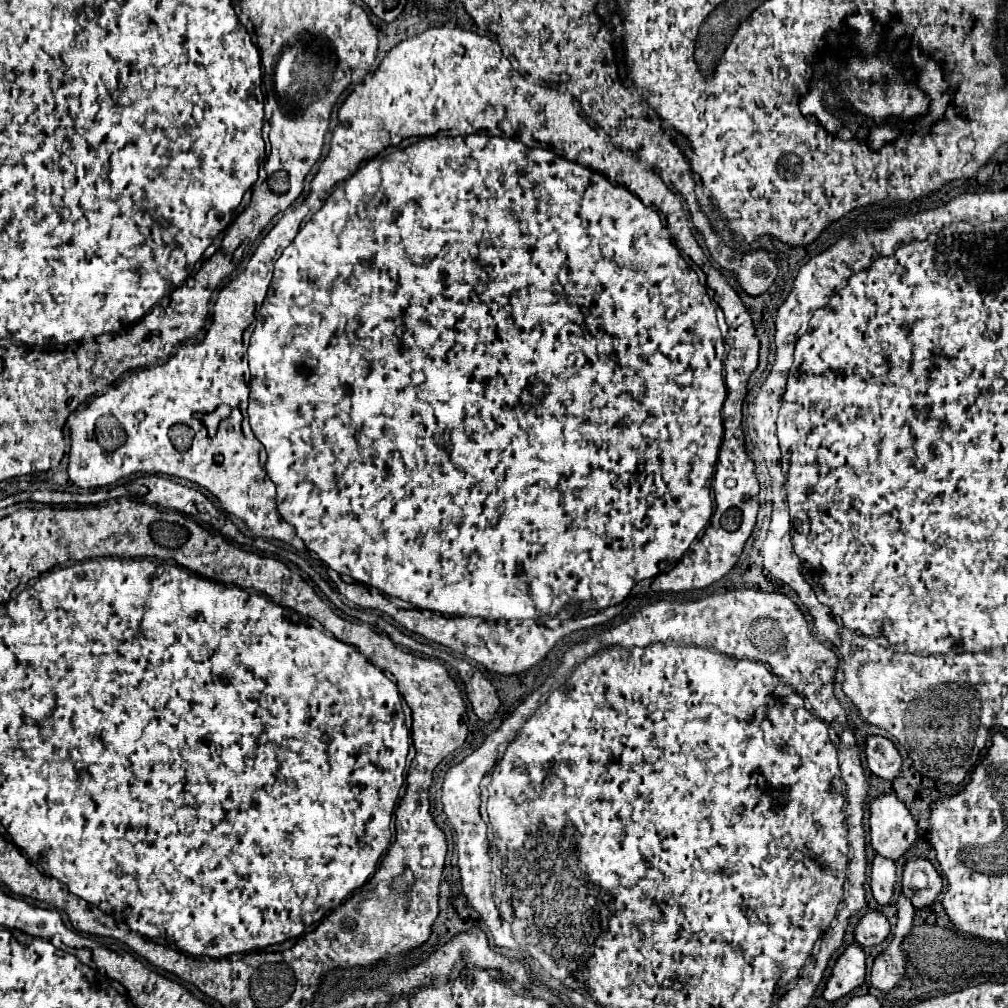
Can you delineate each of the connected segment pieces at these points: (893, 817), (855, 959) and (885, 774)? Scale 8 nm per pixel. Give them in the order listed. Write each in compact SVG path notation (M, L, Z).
M882 794L870 802L870 844L876 850L876 854L898 860L906 852L906 848L910 848L916 840L918 826L912 820L904 802L896 798L896 794Z
M850 944L836 960L832 974L826 982L824 988L824 998L828 1002L834 1002L842 996L846 996L848 992L852 992L854 988L864 984L864 974L866 974L866 964L864 964L866 956L860 948L860 944Z
M868 736L864 752L866 752L868 768L876 776L886 778L886 780L892 780L898 776L902 758L900 758L896 746L892 744L892 740L888 740L884 736Z

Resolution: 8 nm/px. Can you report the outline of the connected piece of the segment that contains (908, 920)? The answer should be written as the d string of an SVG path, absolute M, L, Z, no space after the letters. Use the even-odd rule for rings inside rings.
M900 894L898 896L898 902L896 902L896 910L898 910L898 922L896 922L896 932L902 932L902 936L898 936L896 934L896 938L894 938L894 948L900 948L900 942L902 942L902 938L910 932L910 928L912 928L912 918L914 918L914 906L912 906L912 902L904 896L904 894Z

